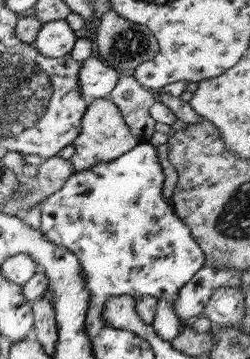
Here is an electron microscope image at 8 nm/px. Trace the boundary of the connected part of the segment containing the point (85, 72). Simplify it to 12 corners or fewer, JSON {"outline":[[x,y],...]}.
{"outline":[[99,56],[78,72],[80,97],[88,105],[107,98],[120,72]]}

